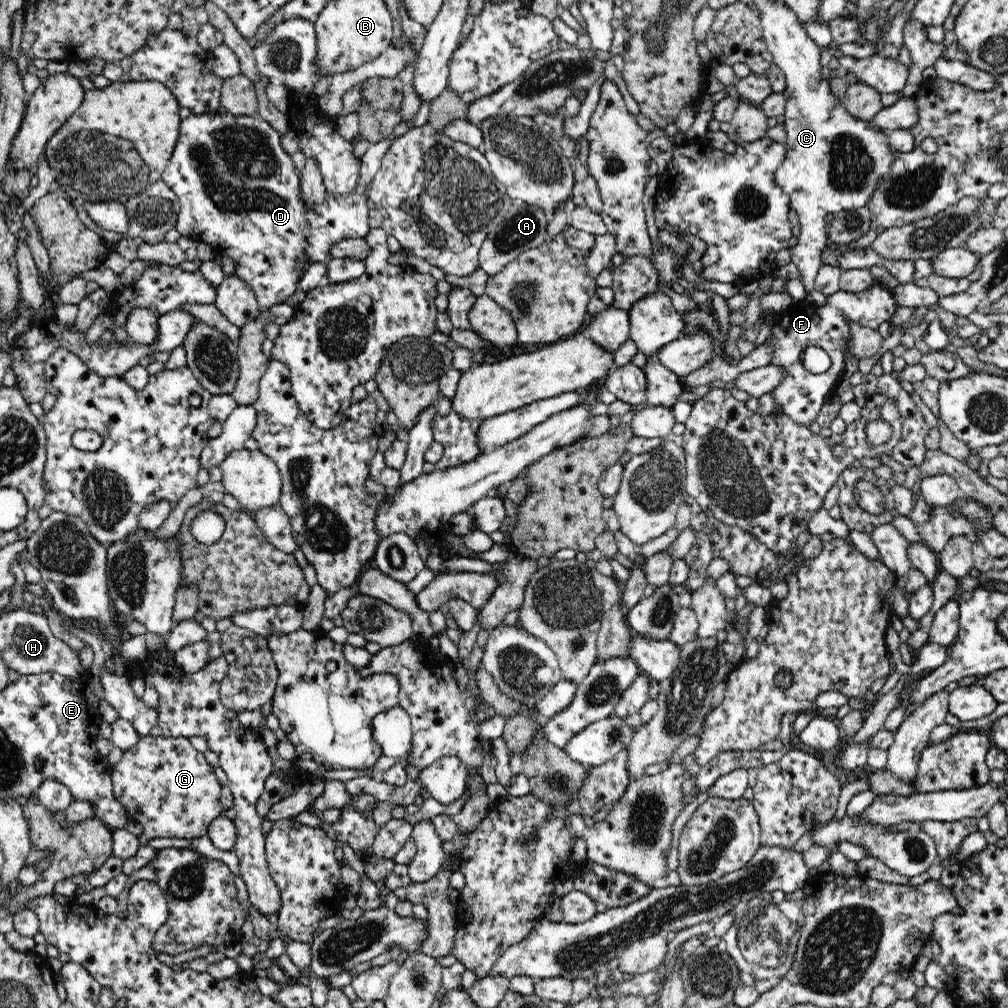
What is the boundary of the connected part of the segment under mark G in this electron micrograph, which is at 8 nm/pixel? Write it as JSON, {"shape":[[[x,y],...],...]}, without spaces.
{"shape":[[[141,736],[134,749],[123,751],[123,758],[110,770],[115,798],[124,806],[128,819],[142,826],[148,839],[176,837],[190,840],[208,834],[210,824],[221,816],[223,806],[220,803],[221,785],[214,770],[204,759],[204,755],[192,747],[190,739]]]}

